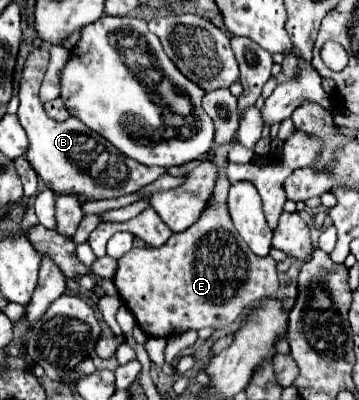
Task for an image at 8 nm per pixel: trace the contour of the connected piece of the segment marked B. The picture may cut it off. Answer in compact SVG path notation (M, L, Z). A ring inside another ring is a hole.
M34 48L28 54L22 70L20 88L18 88L18 98L20 98L18 120L26 130L30 142L24 156L50 190L62 194L78 192L92 200L100 200L100 198L132 194L138 188L154 182L160 174L164 174L164 168L144 166L140 162L130 160L128 156L118 152L118 148L114 148L108 140L104 140L100 134L86 128L86 124L82 124L78 118L68 118L64 122L52 120L44 112L42 102L38 100L38 88L46 72L46 64L48 64L48 50L42 52L40 48Z

